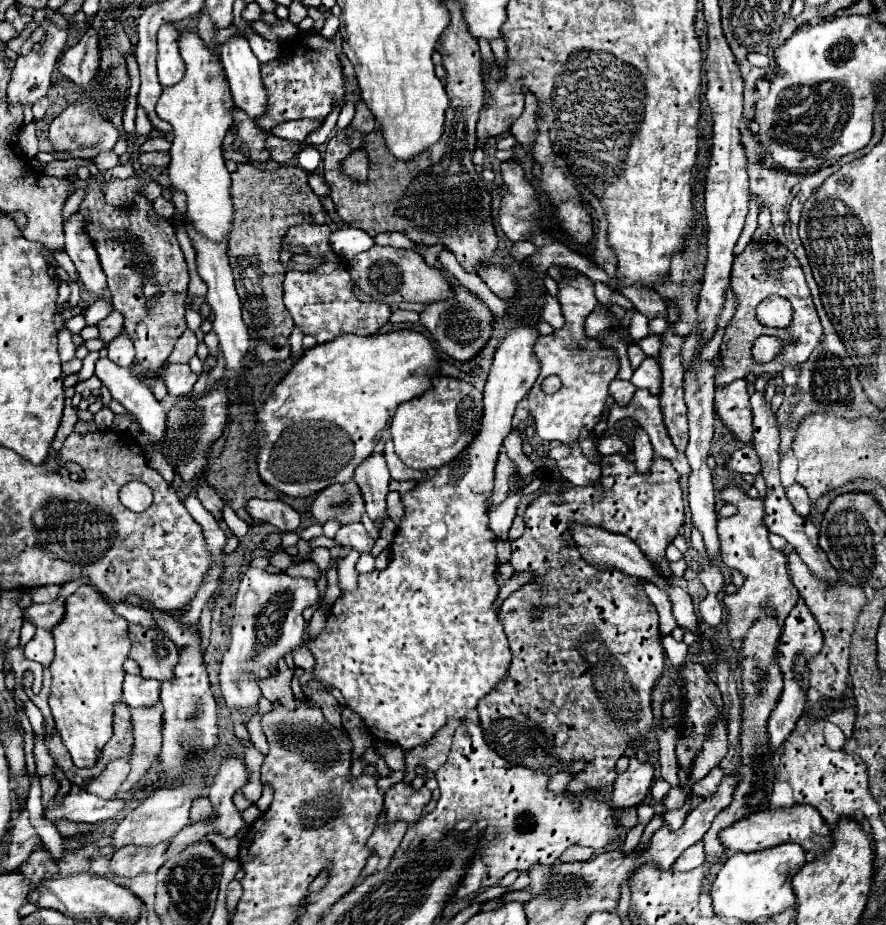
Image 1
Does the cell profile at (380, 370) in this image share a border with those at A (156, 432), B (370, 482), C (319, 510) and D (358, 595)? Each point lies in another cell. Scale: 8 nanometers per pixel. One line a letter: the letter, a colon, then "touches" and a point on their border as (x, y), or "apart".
A: apart
B: touches (360, 463)
C: touches (334, 484)
D: apart

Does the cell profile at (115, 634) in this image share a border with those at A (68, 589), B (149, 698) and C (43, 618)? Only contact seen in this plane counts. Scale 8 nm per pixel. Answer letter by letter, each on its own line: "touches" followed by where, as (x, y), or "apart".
A: touches (75, 590)
B: touches (122, 689)
C: touches (63, 616)

